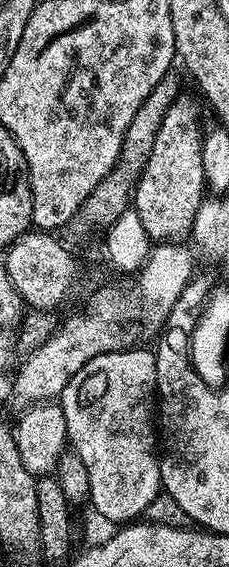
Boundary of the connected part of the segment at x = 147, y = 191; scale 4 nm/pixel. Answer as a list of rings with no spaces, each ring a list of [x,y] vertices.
[[[179,96],[171,108],[167,108],[167,116],[163,116],[163,124],[159,124],[159,136],[155,136],[155,148],[151,148],[151,156],[133,192],[132,209],[136,210],[153,244],[184,243],[193,233],[195,208],[183,206],[202,202],[207,194],[201,151],[201,110],[195,99],[185,97]]]

